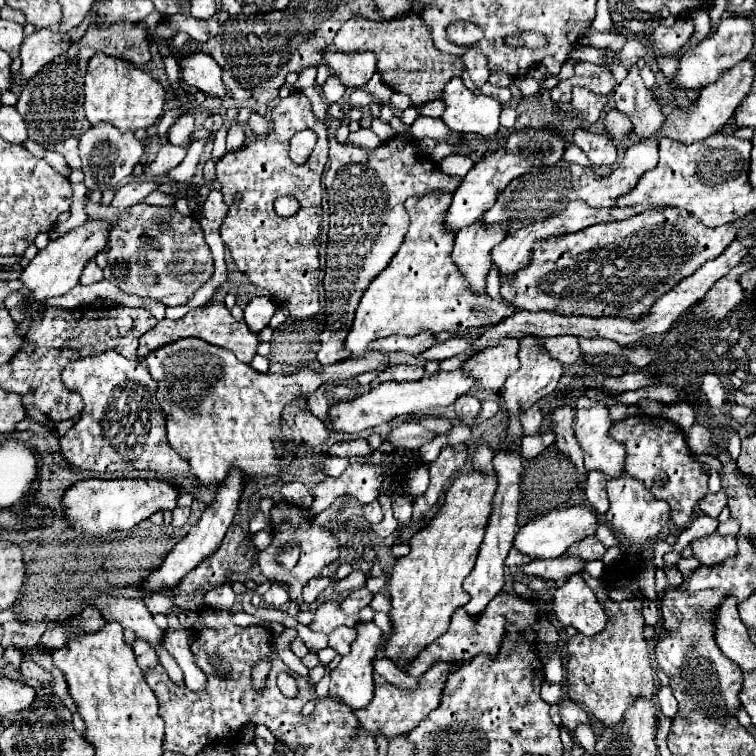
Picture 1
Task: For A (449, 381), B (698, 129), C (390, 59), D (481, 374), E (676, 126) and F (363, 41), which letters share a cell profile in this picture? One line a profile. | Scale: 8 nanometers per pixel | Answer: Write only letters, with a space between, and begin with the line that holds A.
A
B E
C F
D

